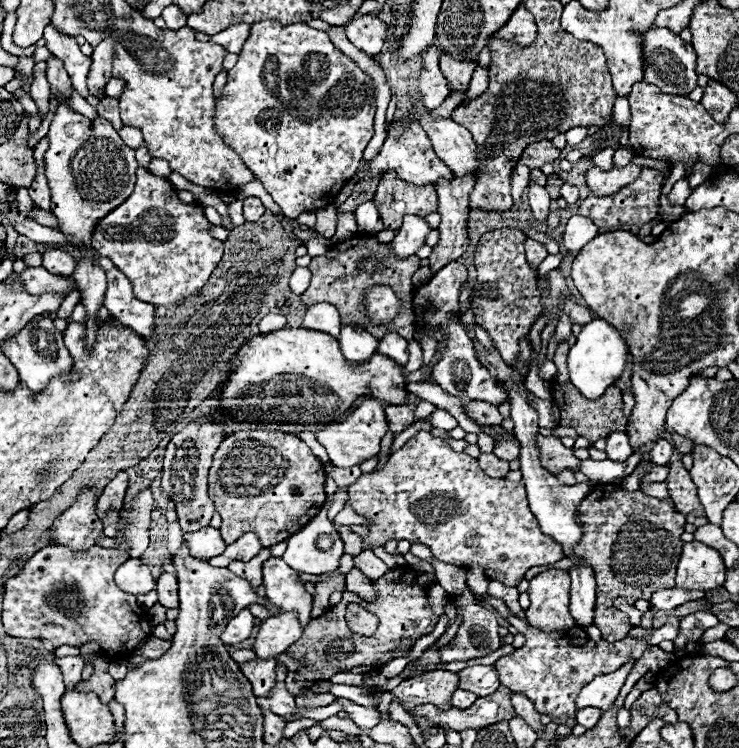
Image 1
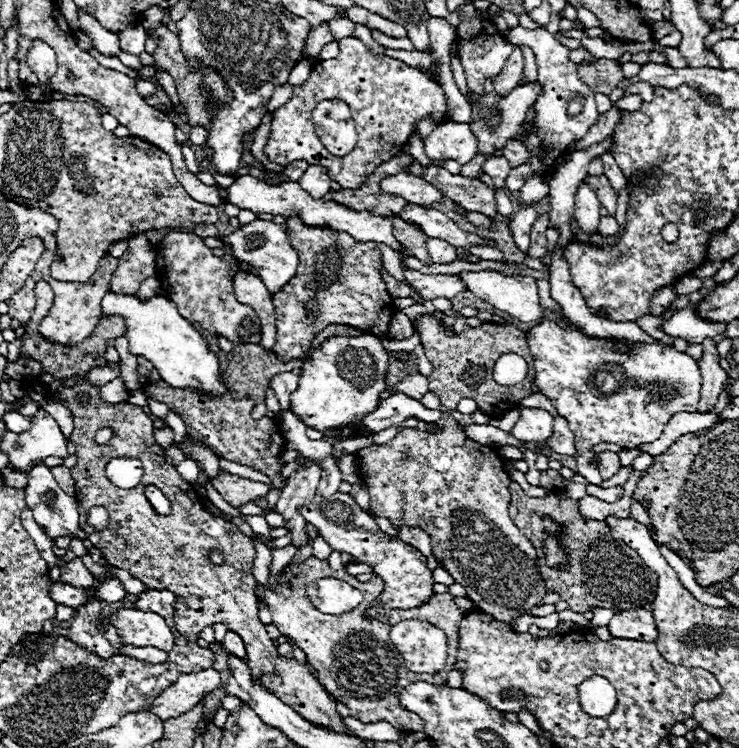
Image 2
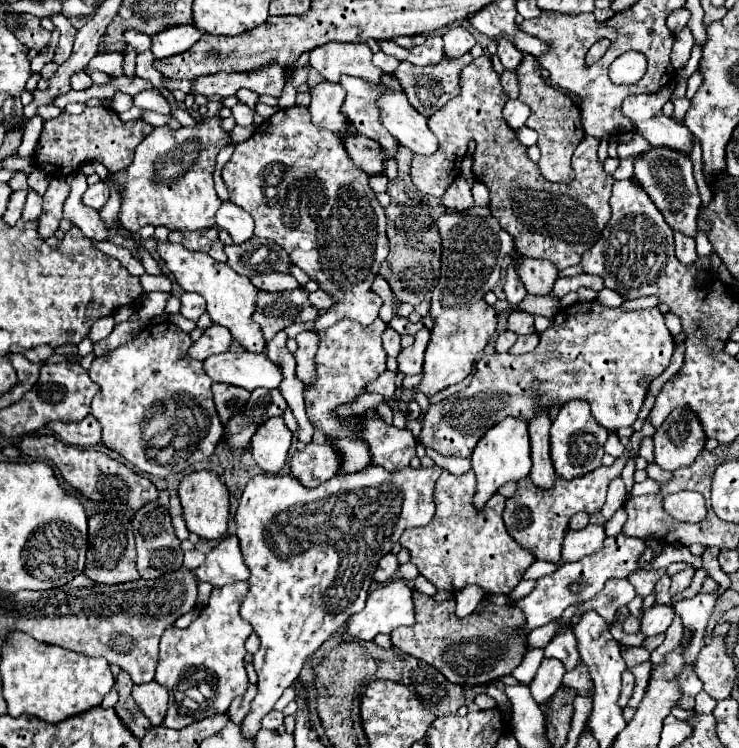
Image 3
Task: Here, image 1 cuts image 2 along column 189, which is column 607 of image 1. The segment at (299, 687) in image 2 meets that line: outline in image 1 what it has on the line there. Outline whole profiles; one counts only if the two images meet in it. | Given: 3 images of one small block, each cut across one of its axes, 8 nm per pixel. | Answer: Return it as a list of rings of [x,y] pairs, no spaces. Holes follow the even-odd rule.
[[[618,484],[596,486],[586,500],[582,500],[578,510],[578,520],[586,526],[576,552],[594,568],[598,584],[594,624],[600,628],[602,638],[616,642],[626,638],[632,624],[626,614],[612,606],[614,598],[622,596],[634,604],[640,598],[650,600],[652,592],[660,588],[674,588],[674,574],[682,552],[680,536],[684,534],[686,516],[674,510],[674,502],[670,498],[658,500],[642,494],[640,490],[628,492]]]

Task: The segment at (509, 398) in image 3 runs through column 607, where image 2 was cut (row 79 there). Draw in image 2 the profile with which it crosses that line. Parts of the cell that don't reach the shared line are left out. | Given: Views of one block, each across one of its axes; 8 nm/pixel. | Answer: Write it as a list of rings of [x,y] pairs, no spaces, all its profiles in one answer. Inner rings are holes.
[[[342,38],[340,54],[334,60],[318,60],[312,66],[310,78],[302,86],[294,86],[292,98],[272,112],[270,136],[264,146],[268,160],[288,166],[294,160],[306,160],[328,168],[334,182],[342,188],[356,190],[366,182],[376,166],[394,158],[406,146],[410,134],[422,118],[438,118],[436,126],[448,120],[448,102],[444,90],[430,82],[420,70],[390,58],[374,54],[358,38]],[[322,100],[344,100],[350,106],[352,120],[358,132],[356,148],[348,156],[332,156],[314,134],[312,110]]]

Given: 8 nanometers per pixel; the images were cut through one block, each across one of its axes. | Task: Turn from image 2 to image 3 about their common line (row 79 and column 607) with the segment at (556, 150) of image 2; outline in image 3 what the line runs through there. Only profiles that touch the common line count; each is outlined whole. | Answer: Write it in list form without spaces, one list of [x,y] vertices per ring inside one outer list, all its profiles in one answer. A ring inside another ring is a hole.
[[[618,534],[618,536],[606,538],[602,550],[582,558],[580,562],[564,564],[554,574],[542,576],[536,582],[534,590],[526,598],[516,602],[516,606],[524,612],[524,624],[514,628],[512,632],[514,634],[518,634],[518,632],[520,634],[530,634],[534,628],[556,620],[564,612],[566,606],[570,606],[574,602],[580,602],[580,600],[594,598],[604,588],[604,582],[608,578],[626,578],[630,572],[634,572],[638,568],[636,560],[642,554],[642,550],[644,550],[644,540],[632,538],[632,536],[626,536],[626,534]]]

